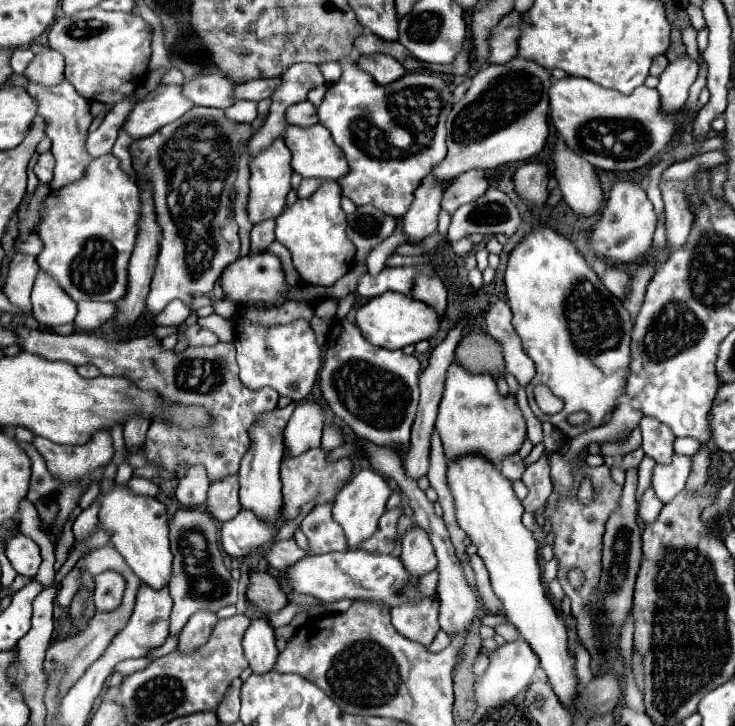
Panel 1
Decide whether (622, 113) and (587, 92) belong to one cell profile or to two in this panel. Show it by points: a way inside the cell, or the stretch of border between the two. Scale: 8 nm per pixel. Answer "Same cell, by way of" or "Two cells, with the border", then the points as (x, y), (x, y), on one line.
Same cell, by way of (604, 105)

